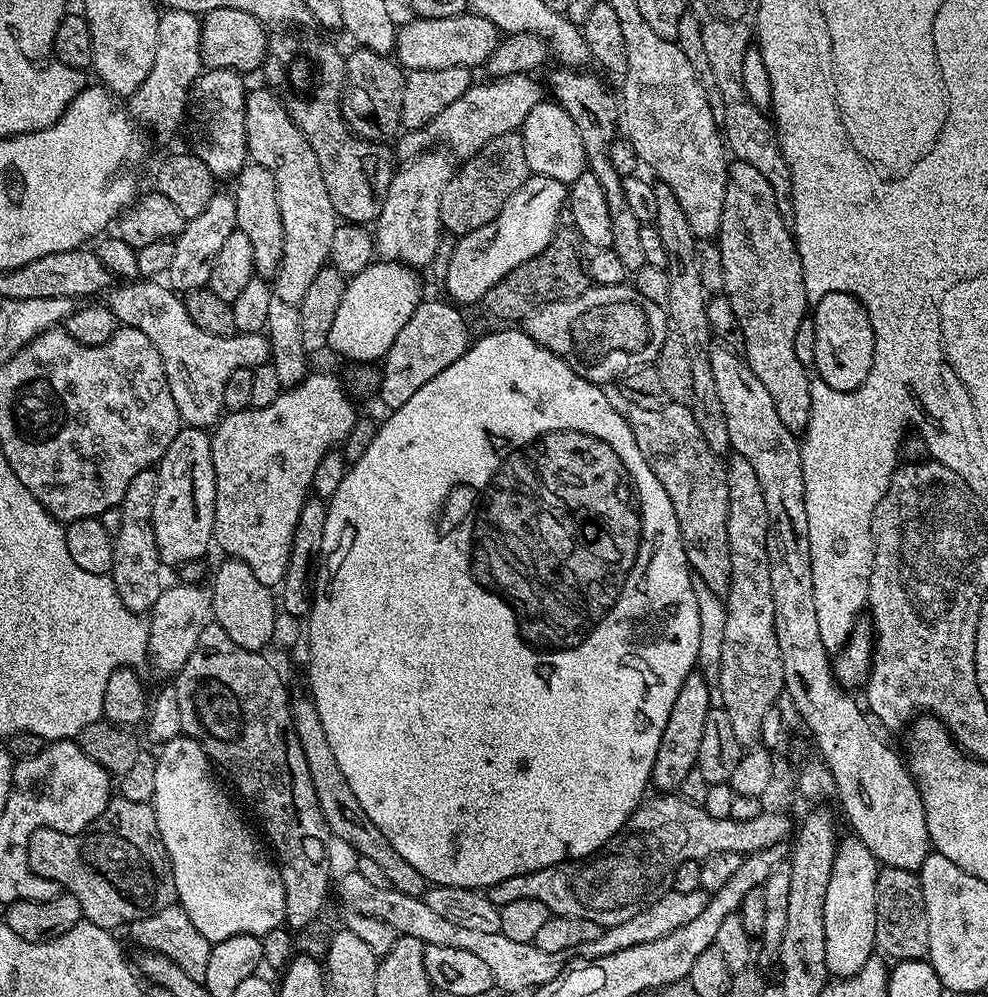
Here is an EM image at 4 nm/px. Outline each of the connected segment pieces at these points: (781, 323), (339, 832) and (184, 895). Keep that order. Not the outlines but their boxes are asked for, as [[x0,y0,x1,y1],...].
[[718,159,813,434],[292,698,426,897],[150,734,286,942]]

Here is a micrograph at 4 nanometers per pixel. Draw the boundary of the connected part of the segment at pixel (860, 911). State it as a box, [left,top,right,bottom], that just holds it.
[826,834,881,978]

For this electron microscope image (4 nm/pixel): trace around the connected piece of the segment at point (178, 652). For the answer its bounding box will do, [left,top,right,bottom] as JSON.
[147,583,212,674]

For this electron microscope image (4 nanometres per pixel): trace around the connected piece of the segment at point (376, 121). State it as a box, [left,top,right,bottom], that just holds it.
[340,46,405,141]

